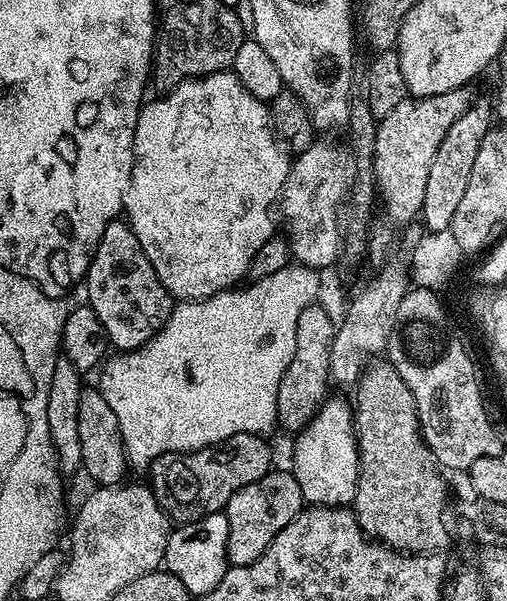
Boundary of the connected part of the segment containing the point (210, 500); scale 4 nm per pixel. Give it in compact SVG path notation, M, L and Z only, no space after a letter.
M238 433L213 447L203 447L188 454L170 452L153 460L150 466L150 486L156 500L177 524L193 523L210 513L218 513L228 506L230 497L246 485L254 485L273 470L272 451L264 435Z

